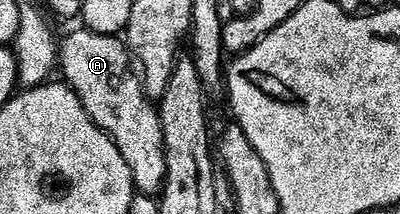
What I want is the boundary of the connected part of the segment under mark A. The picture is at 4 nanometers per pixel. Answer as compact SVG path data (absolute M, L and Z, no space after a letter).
M78 27L75 33L70 33L60 41L58 50L58 65L64 76L65 84L80 99L84 111L101 129L110 134L116 143L120 155L124 155L124 163L128 163L128 171L132 171L135 190L142 195L161 194L162 185L166 181L166 153L162 149L164 135L162 124L158 118L155 102L146 96L146 90L139 78L126 73L132 66L132 57L125 44L118 37L96 35L91 29Z

